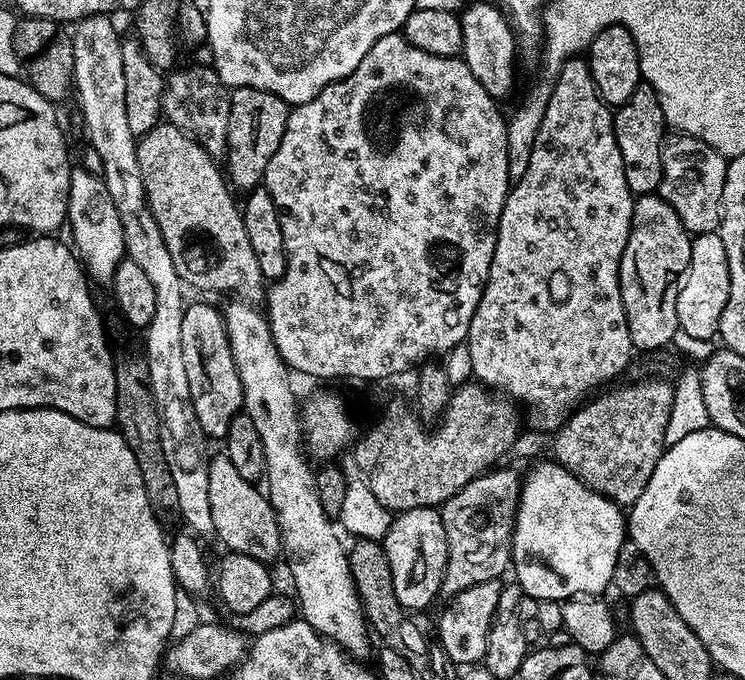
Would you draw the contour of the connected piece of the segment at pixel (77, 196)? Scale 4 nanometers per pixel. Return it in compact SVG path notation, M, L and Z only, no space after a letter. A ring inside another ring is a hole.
M83 166L72 169L66 224L69 229L72 227L71 243L85 273L95 283L97 280L104 286L111 285L114 270L126 256L122 218L118 218L118 206L114 206L114 198L110 198L110 190L106 190L103 179L97 173L87 172Z

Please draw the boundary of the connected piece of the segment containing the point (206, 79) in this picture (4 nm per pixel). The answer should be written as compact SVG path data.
M211 66L179 68L167 77L164 85L163 119L193 136L213 158L223 157L228 150L230 89Z

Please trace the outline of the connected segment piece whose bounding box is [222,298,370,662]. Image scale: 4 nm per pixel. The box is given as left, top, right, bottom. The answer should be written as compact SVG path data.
M232 298L227 302L228 305L223 305L222 315L230 350L234 354L234 366L242 382L242 394L244 395L242 412L254 421L254 427L258 430L258 438L262 438L262 450L266 450L266 466L264 467L266 481L268 480L266 495L268 501L272 503L272 509L280 527L282 560L288 563L288 572L292 575L292 588L296 591L294 600L298 605L299 615L316 633L326 640L331 640L339 648L343 648L349 656L360 662L367 661L370 629L367 620L364 619L364 607L360 605L360 599L350 574L346 544L340 541L341 533L333 517L328 516L326 510L322 510L322 502L318 498L316 472L308 465L309 457L302 443L302 412L298 407L298 400L296 404L295 394L292 393L291 378L293 377L290 375L290 369L284 363L282 354L278 354L278 346L274 346L272 327L268 324L267 315L257 305L249 304L247 300Z

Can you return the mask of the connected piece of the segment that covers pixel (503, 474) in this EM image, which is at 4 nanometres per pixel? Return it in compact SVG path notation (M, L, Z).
M496 466L475 476L458 494L454 494L439 509L446 530L446 570L442 574L440 596L451 598L470 590L478 582L500 580L512 563L512 535L516 511L520 505L521 473L512 468Z

